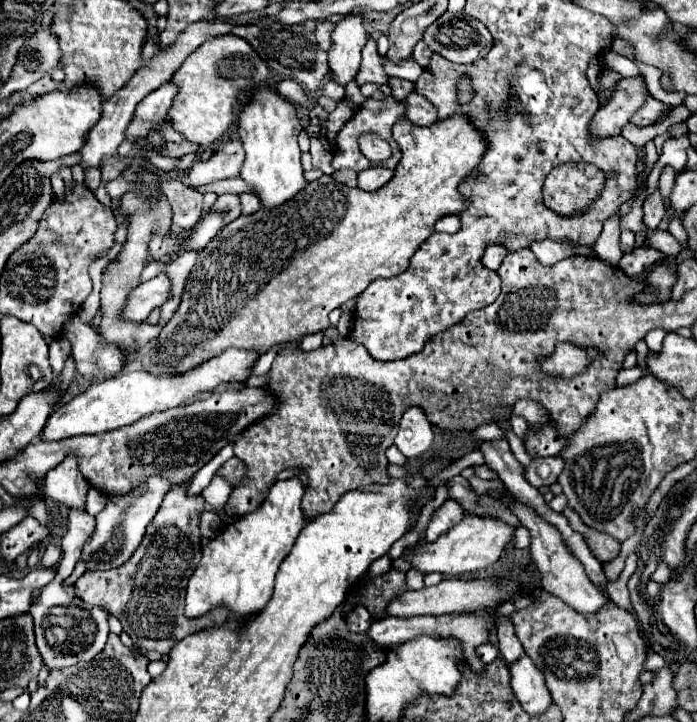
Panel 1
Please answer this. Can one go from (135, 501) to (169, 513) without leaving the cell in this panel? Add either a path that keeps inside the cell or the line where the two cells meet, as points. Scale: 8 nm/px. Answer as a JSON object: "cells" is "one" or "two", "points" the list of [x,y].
{"cells":"two","points":[[131,558],[131,555],[133,555],[143,540],[147,525],[153,520],[157,511],[161,508],[165,495],[172,488]]}

